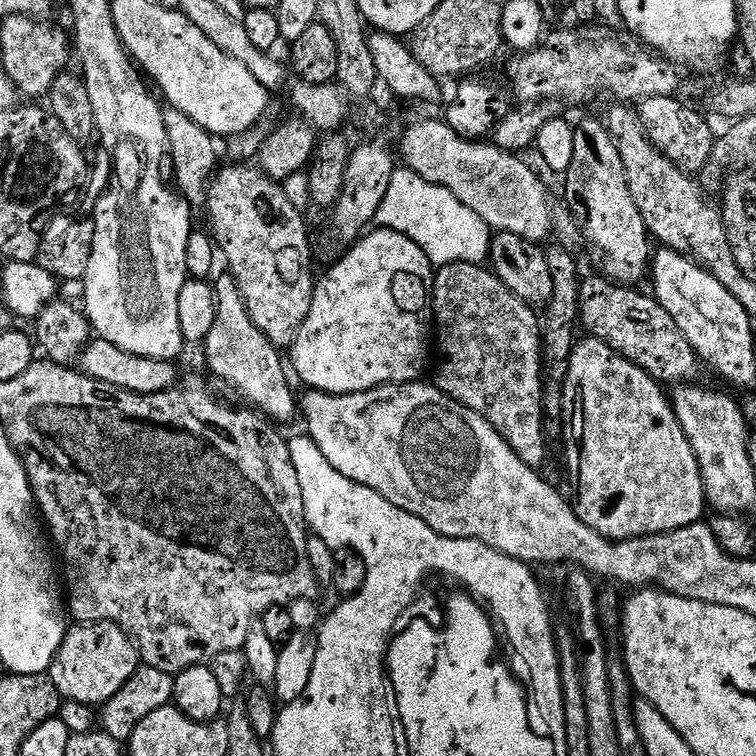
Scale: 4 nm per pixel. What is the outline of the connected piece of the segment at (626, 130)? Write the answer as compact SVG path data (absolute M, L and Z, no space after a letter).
M620 102L608 112L606 127L612 141L618 146L618 154L622 154L622 166L626 170L626 178L630 186L630 194L642 214L644 224L648 227L653 237L660 239L659 243L665 248L672 248L675 252L682 252L685 256L696 261L701 266L709 266L712 263L734 263L734 250L730 250L730 242L726 238L726 226L721 209L716 208L704 197L700 189L699 179L693 178L689 173L683 172L670 158L666 158L650 142L645 134L640 121L639 111L627 103Z

